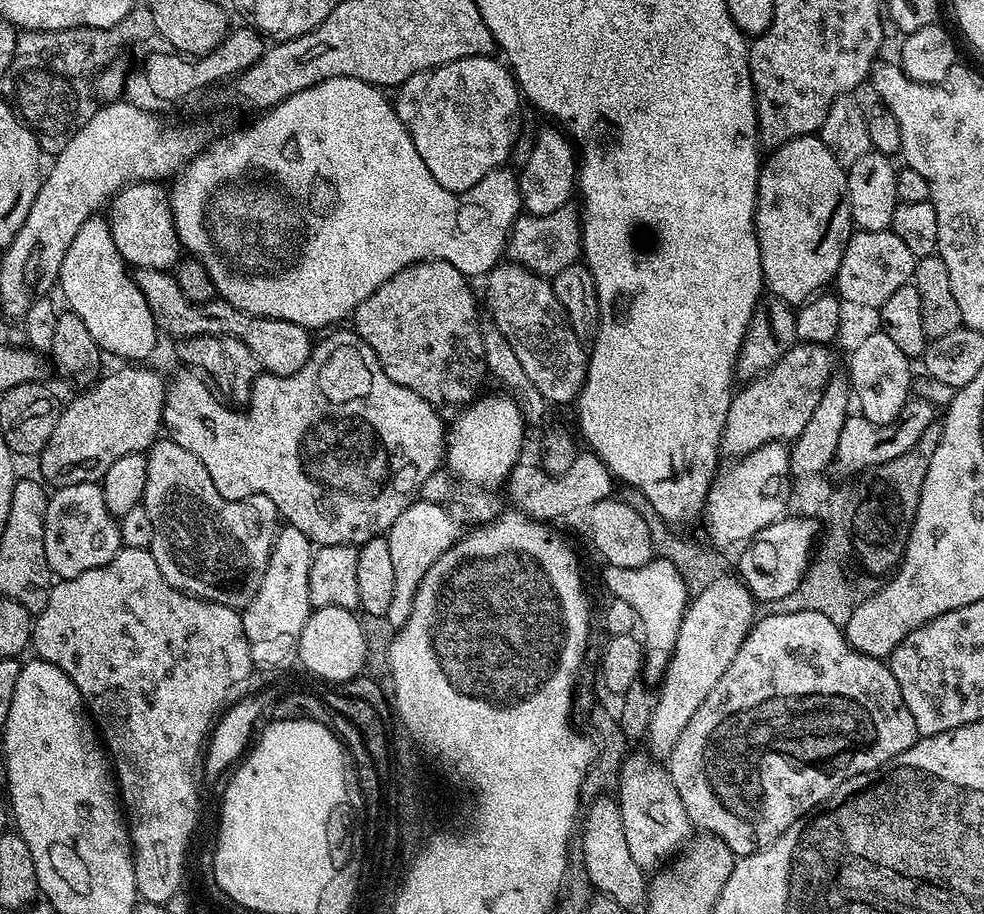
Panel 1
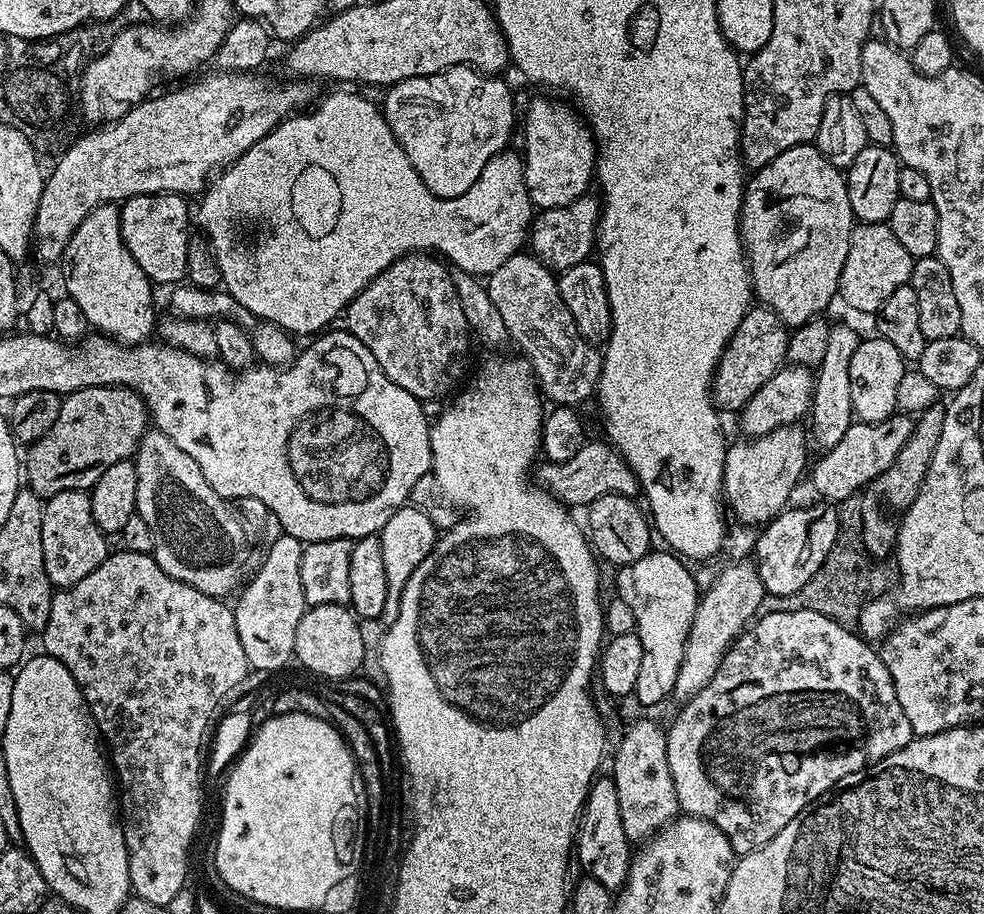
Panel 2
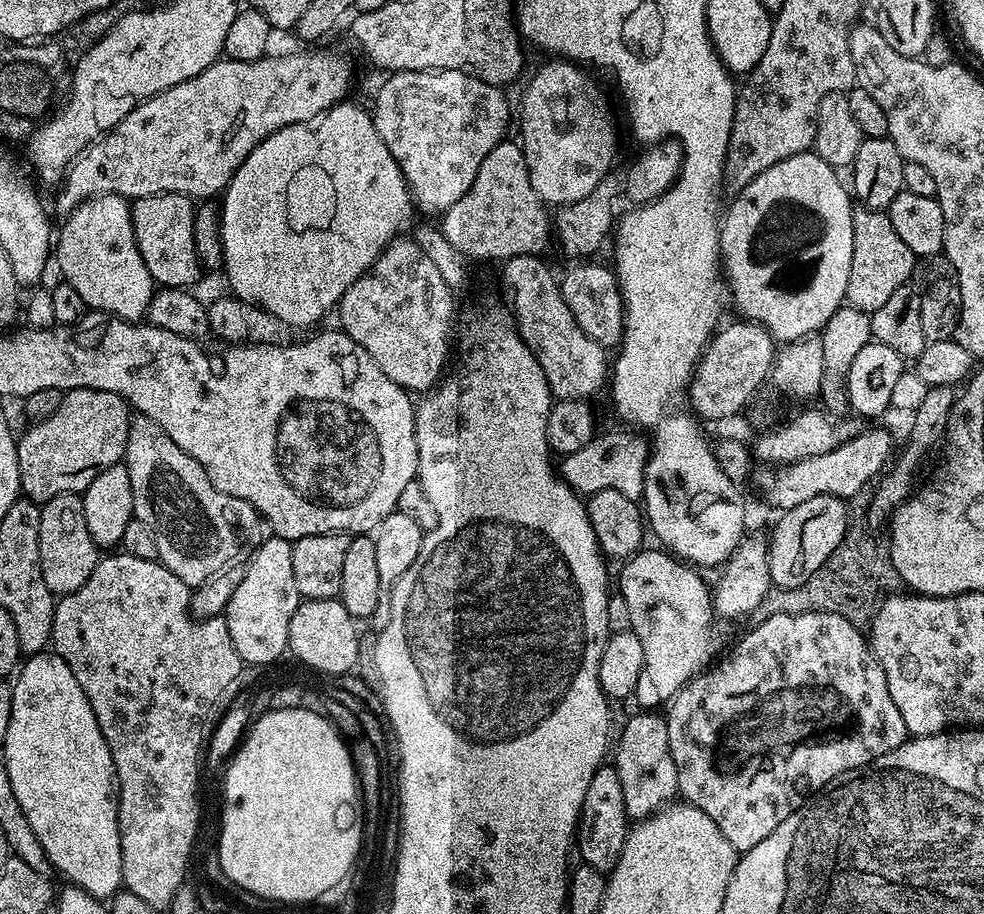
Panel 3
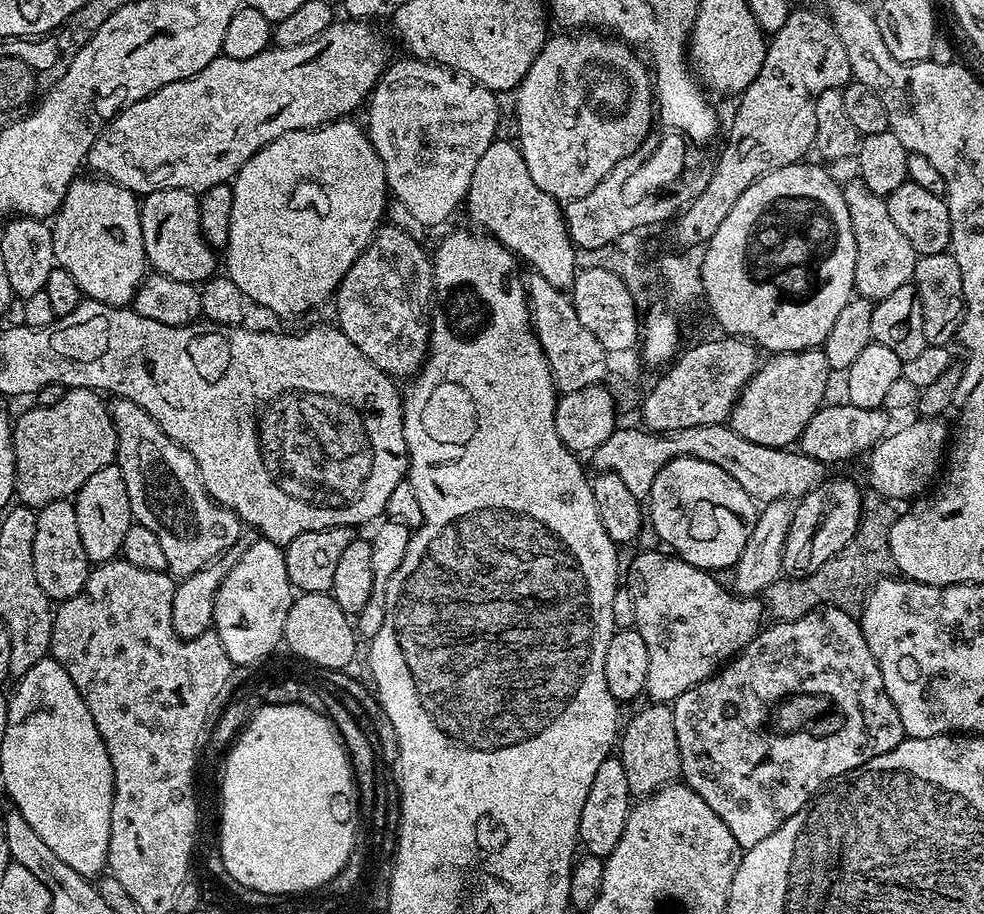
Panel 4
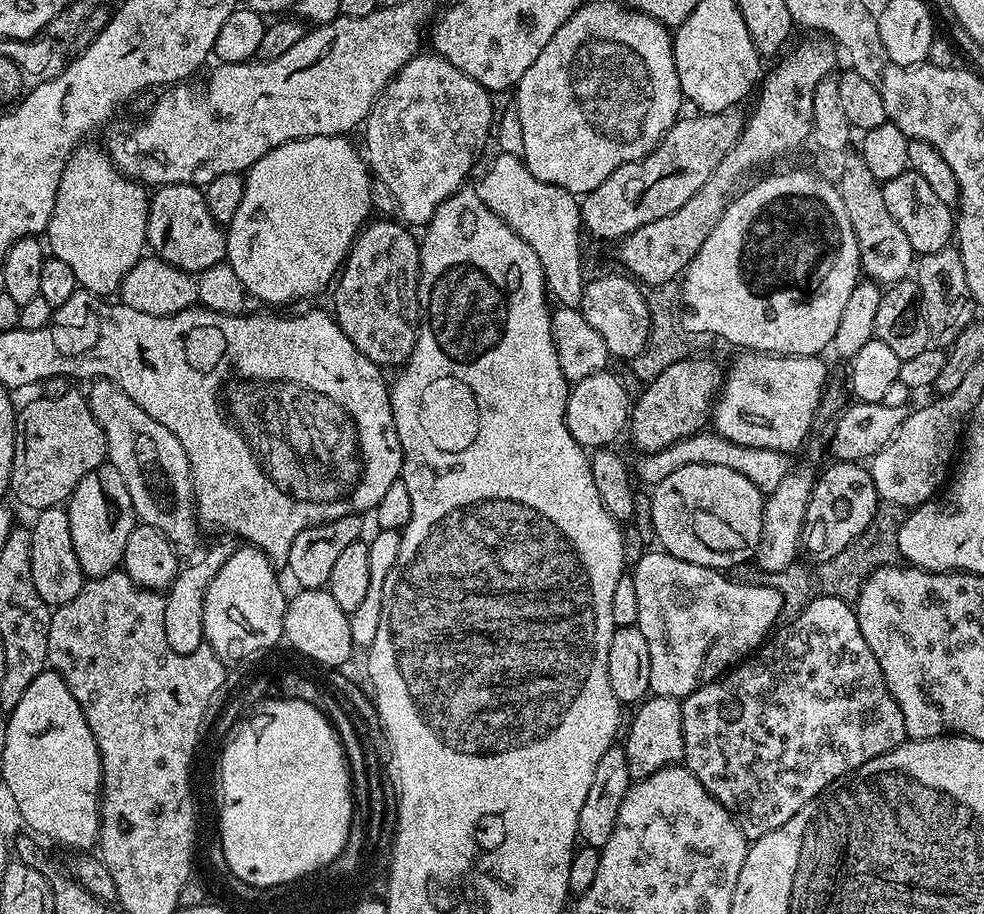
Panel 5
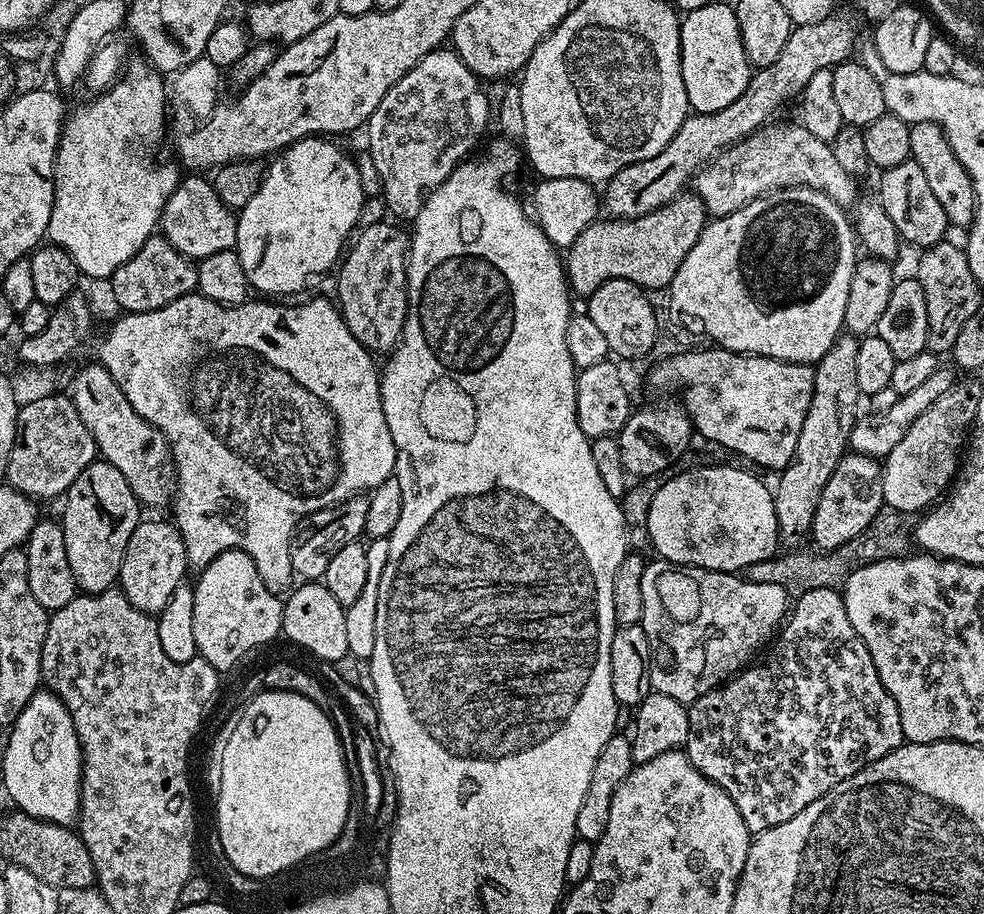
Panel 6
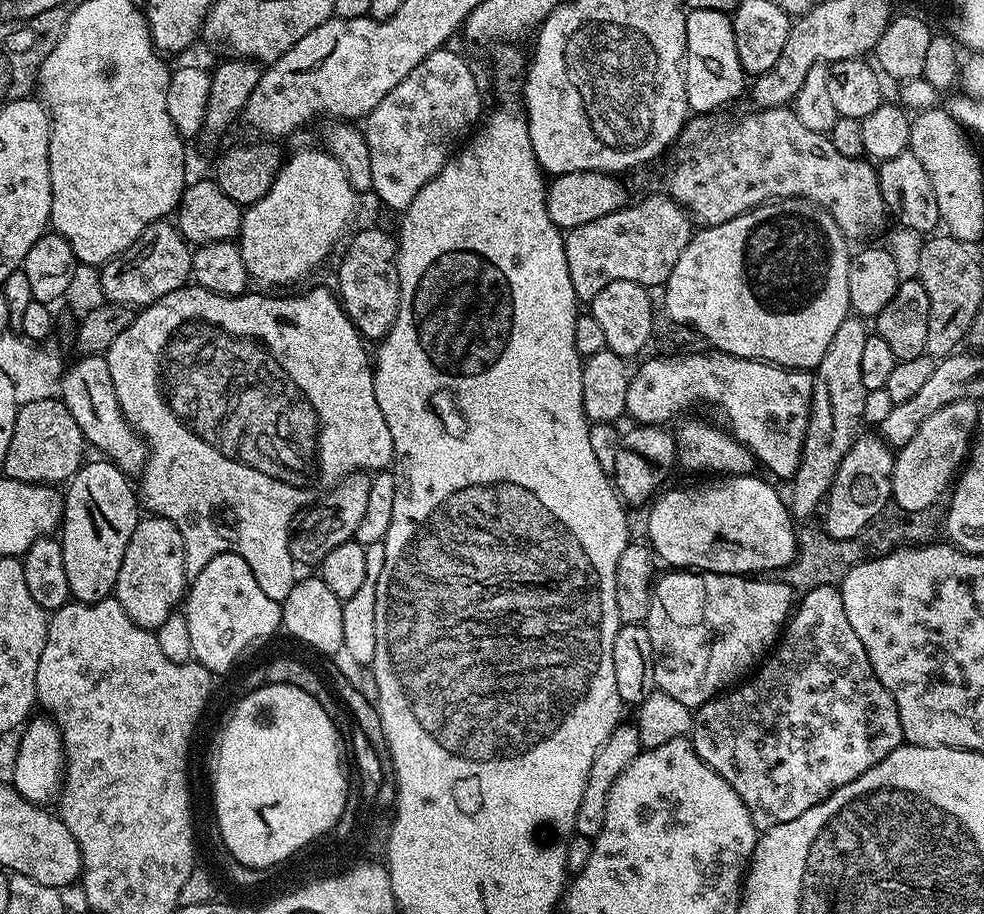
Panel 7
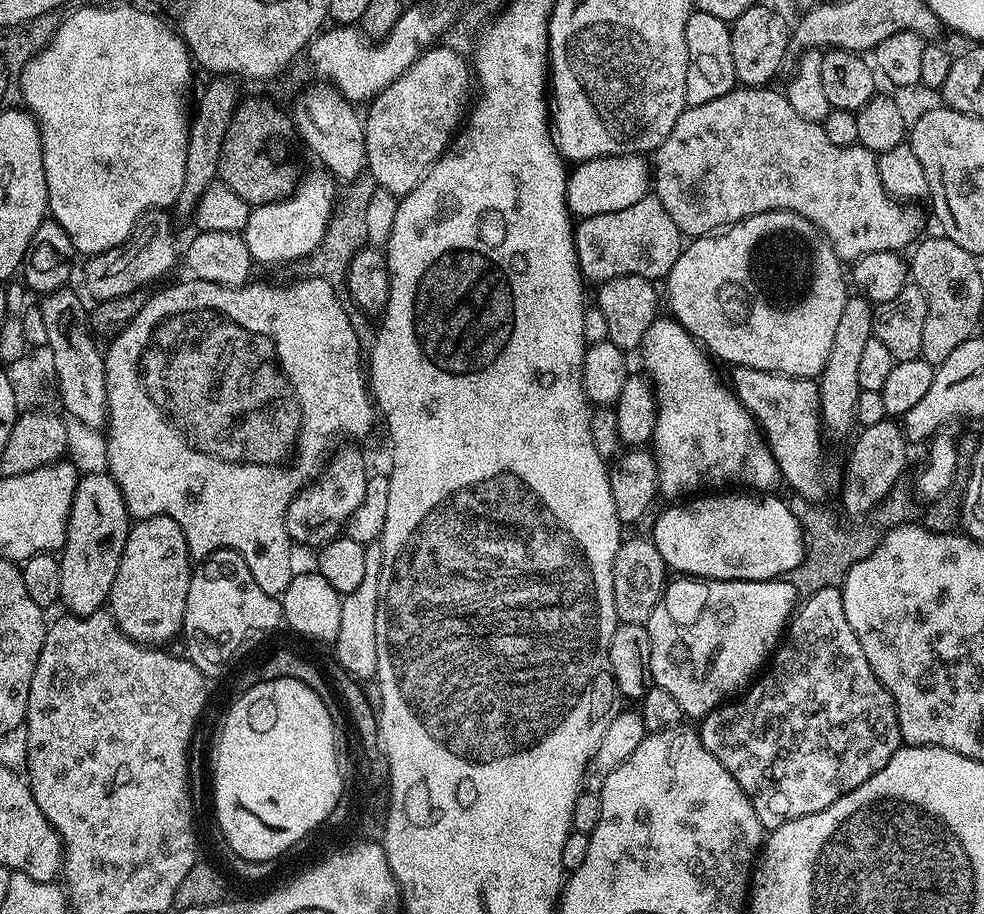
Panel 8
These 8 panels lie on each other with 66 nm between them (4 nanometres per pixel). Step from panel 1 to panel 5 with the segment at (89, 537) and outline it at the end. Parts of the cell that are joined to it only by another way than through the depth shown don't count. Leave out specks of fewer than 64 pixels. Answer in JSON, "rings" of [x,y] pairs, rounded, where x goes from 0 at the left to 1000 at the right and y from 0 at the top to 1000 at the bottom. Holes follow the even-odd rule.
{"rings":[[[68,555],[43,556],[36,565],[37,570],[32,570],[30,573],[30,628],[35,628],[35,646],[39,646],[39,654],[43,654],[43,659],[47,659],[50,665],[56,667],[79,654],[87,631],[83,619],[79,619],[79,606],[75,606]]]}

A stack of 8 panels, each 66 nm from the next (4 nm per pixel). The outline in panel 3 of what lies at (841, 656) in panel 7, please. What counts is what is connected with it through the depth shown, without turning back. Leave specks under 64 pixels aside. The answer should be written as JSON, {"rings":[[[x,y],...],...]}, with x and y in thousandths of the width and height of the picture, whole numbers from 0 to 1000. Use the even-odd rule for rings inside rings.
{"rings":[[[820,670],[814,674],[807,672],[780,672],[773,683],[768,683],[748,706],[744,714],[733,726],[725,725],[723,730],[704,740],[703,745],[684,761],[677,775],[679,802],[681,803],[681,825],[685,825],[685,838],[689,842],[689,867],[698,879],[713,886],[726,898],[726,904],[738,912],[738,921],[748,928],[749,933],[761,932],[774,917],[783,917],[799,895],[826,869],[840,863],[846,854],[858,845],[869,840],[885,838],[892,829],[904,825],[913,816],[924,809],[921,790],[917,790],[917,781],[913,781],[913,772],[909,772],[909,764],[904,764],[904,751],[900,751],[900,737],[890,723],[883,701],[871,684],[860,676],[842,670]]]}

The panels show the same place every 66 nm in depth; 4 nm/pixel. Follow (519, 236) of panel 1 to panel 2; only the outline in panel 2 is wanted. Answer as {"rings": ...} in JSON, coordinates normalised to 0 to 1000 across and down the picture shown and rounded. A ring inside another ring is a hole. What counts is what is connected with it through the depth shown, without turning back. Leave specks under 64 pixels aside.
{"rings":[[[602,212],[588,214],[583,221],[566,228],[555,228],[544,233],[539,251],[539,276],[562,299],[568,300],[579,295],[579,291],[587,291],[603,279],[606,271],[608,246],[612,223]]]}

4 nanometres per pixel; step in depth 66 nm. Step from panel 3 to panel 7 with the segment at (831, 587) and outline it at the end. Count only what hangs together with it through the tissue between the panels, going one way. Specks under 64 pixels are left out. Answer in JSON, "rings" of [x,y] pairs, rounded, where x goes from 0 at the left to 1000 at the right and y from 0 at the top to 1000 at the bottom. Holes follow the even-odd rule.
{"rings":[[[951,554],[936,560],[920,560],[910,563],[899,563],[897,567],[884,570],[872,585],[859,591],[843,589],[833,575],[814,577],[809,592],[809,609],[795,624],[796,638],[814,649],[822,648],[824,643],[831,641],[853,640],[854,636],[861,631],[865,621],[871,621],[873,617],[878,617],[881,613],[891,613],[893,608],[901,608],[903,604],[912,600],[934,597],[950,592],[959,571],[959,560]]]}

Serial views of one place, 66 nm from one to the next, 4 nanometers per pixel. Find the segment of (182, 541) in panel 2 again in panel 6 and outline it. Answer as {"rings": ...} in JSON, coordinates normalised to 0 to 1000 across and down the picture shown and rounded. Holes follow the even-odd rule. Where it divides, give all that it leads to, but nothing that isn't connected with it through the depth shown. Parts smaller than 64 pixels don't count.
{"rings":[[[95,396],[80,404],[74,415],[71,432],[79,455],[87,462],[87,470],[98,485],[98,493],[116,514],[124,518],[124,523],[132,527],[132,536],[136,536],[138,546],[143,553],[154,556],[167,556],[176,550],[179,536],[179,519],[174,498],[171,492],[171,480],[158,468],[144,453],[132,444],[128,431],[116,418],[106,399]]]}

